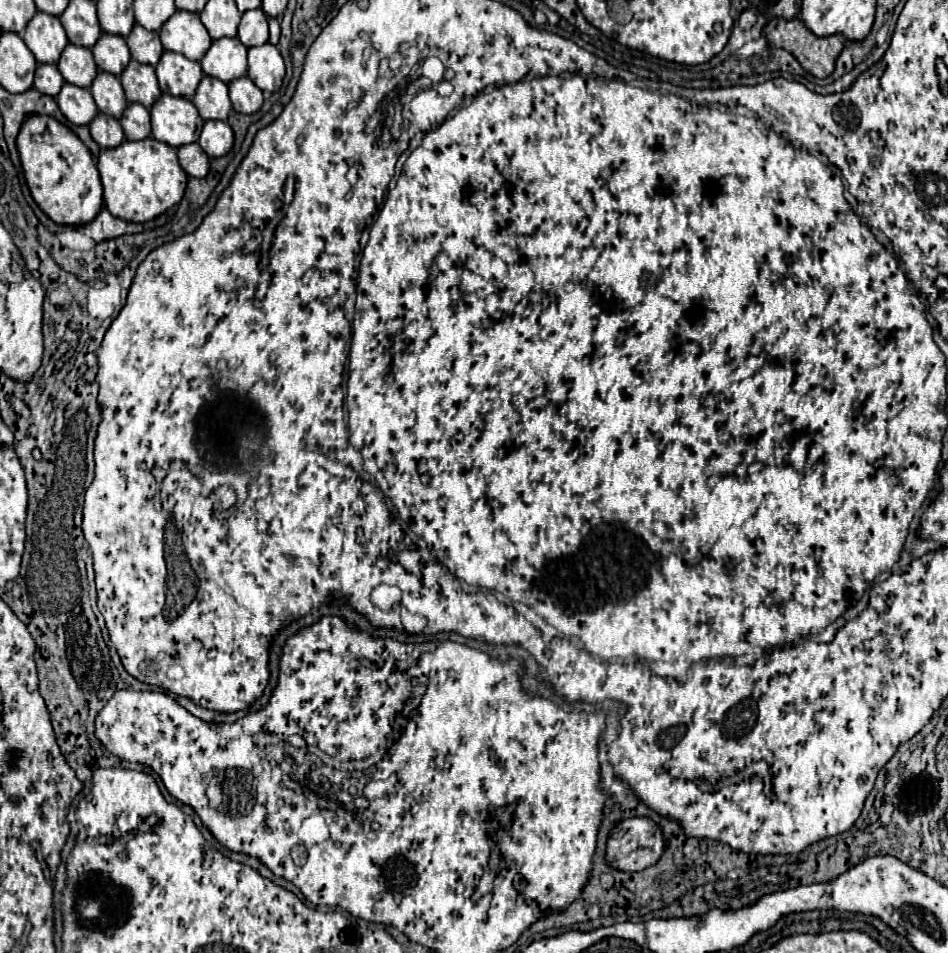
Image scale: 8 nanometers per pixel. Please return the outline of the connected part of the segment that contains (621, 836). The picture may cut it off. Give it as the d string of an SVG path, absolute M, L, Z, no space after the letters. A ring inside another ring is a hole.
M626 818L618 822L606 840L606 864L622 872L638 872L660 860L664 836L648 818Z

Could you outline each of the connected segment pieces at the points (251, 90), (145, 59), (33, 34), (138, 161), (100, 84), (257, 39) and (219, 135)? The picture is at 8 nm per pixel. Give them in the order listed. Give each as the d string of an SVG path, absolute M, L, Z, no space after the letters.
M236 78L228 84L230 90L230 100L232 100L232 108L240 114L254 114L260 110L262 106L262 90L256 88L256 84L248 78Z
M134 24L132 32L126 36L126 42L128 42L132 58L140 60L142 64L156 66L162 52L164 52L164 48L160 44L160 38L158 38L158 32L146 30L140 24Z
M36 12L36 16L26 24L22 38L40 64L56 64L60 52L68 44L60 18L46 12Z
M156 138L124 140L116 148L104 148L98 156L98 172L104 186L104 204L112 216L128 222L146 222L176 206L188 182L178 164L176 150Z
M98 72L90 92L96 100L96 106L100 112L108 112L108 116L116 116L120 118L124 108L128 106L128 100L124 96L124 88L118 80L118 76L110 74L110 72Z
M262 8L248 10L242 14L242 22L238 26L238 38L248 48L268 42L268 20Z
M206 120L204 128L200 132L198 144L204 148L204 152L212 158L224 156L226 152L230 152L234 142L234 134L232 128L228 126L228 122L224 120Z

